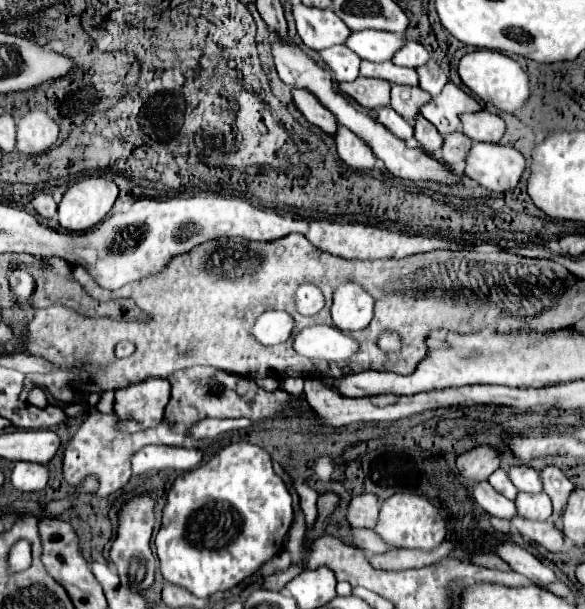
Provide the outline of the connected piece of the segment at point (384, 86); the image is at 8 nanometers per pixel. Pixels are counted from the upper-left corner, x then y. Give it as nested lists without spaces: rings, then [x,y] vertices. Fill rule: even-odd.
[[[358,77],[352,83],[338,83],[338,89],[366,109],[380,109],[390,105],[390,83],[384,83],[382,79]]]

